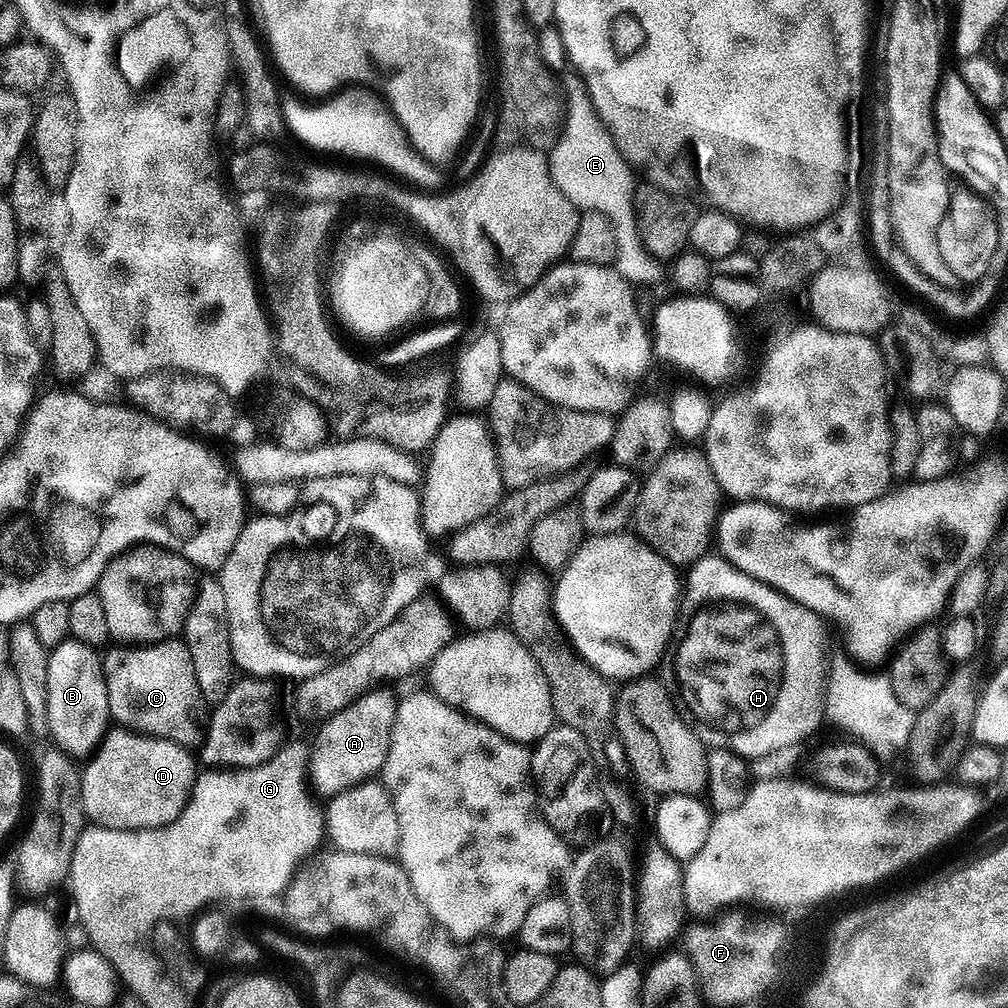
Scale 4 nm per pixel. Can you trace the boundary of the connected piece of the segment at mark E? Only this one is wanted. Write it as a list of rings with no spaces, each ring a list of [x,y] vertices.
[[[569,74],[568,77],[563,77],[562,84],[566,89],[564,126],[555,146],[550,149],[548,161],[553,182],[577,210],[606,214],[606,218],[610,218],[614,226],[614,238],[618,238],[614,267],[629,284],[639,286],[652,284],[663,276],[665,279],[665,265],[646,250],[640,231],[636,228],[634,198],[638,180],[632,177],[632,165],[624,159],[607,126],[602,122],[584,81],[575,74]]]

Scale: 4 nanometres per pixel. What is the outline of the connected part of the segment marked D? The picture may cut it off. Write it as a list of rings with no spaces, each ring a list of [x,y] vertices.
[[[123,726],[113,727],[80,774],[85,817],[93,825],[122,830],[157,828],[174,822],[182,814],[198,775],[192,756],[180,744],[137,734]]]

